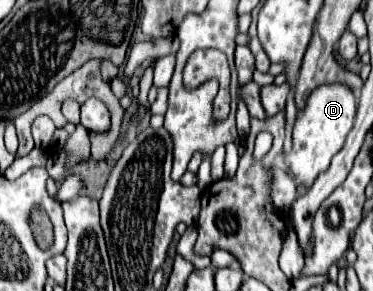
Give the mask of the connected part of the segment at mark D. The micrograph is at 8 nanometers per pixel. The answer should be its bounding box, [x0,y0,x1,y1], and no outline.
[282,84,356,188]

